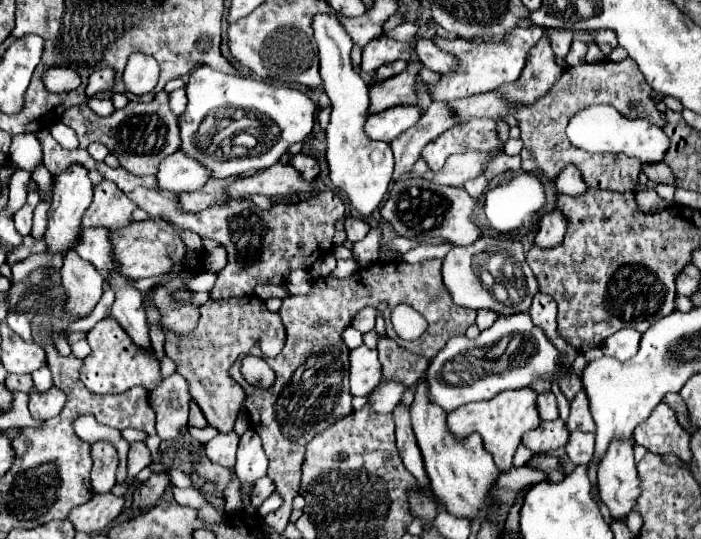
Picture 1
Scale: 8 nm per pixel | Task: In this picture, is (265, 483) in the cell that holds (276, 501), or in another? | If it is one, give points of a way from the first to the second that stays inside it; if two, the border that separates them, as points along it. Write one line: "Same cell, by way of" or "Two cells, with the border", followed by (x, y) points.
Two cells, with the border (257, 509), (276, 491)

